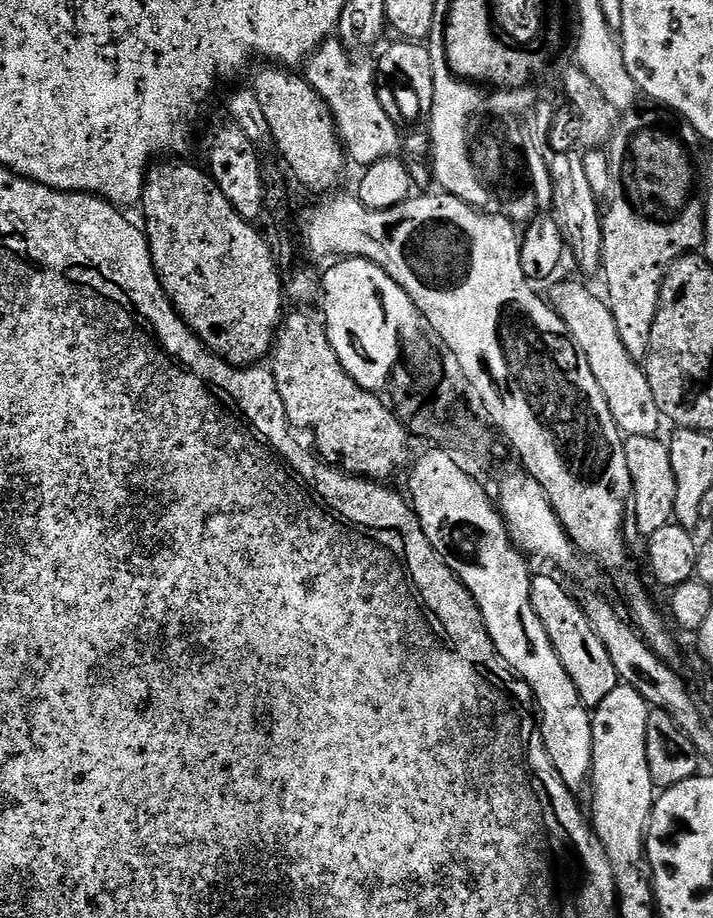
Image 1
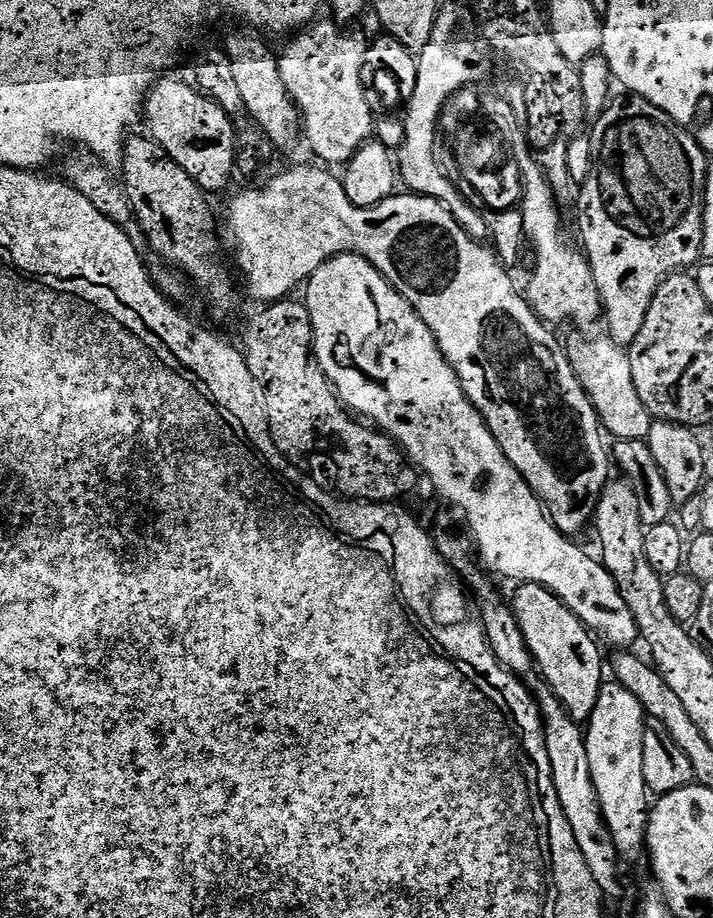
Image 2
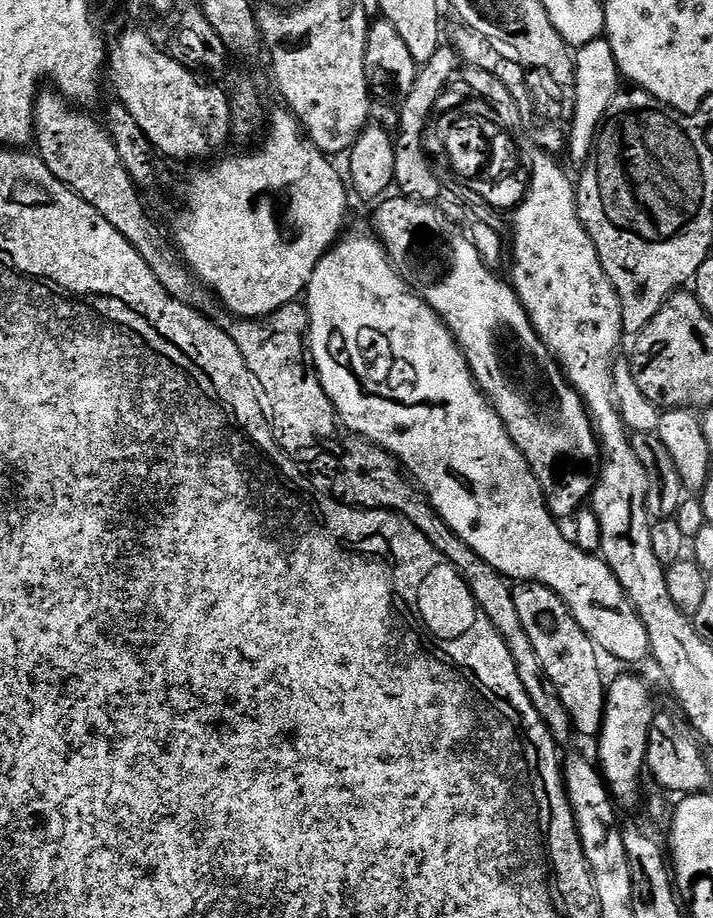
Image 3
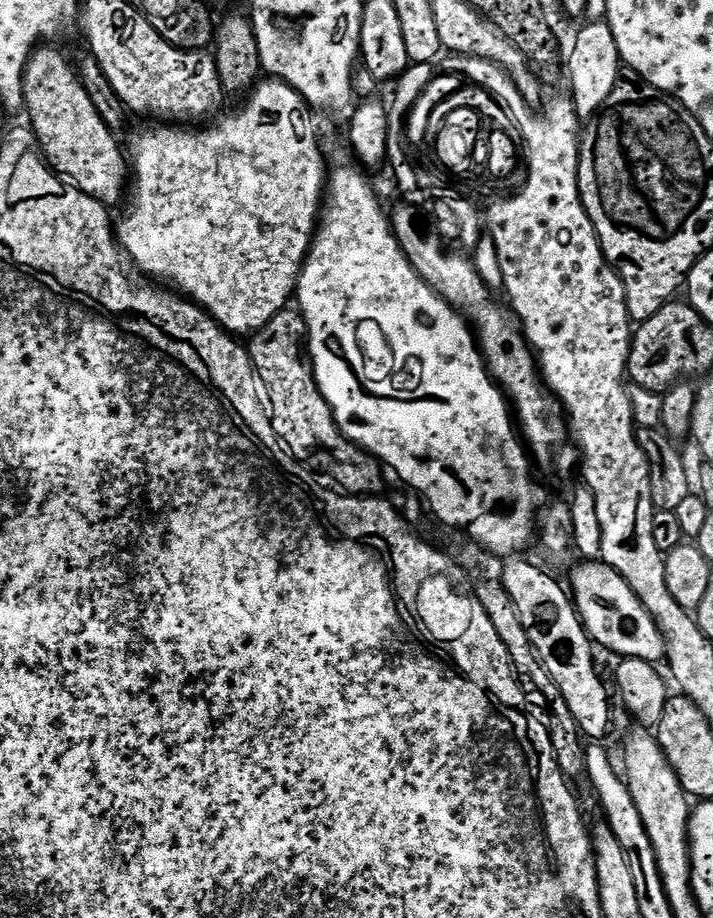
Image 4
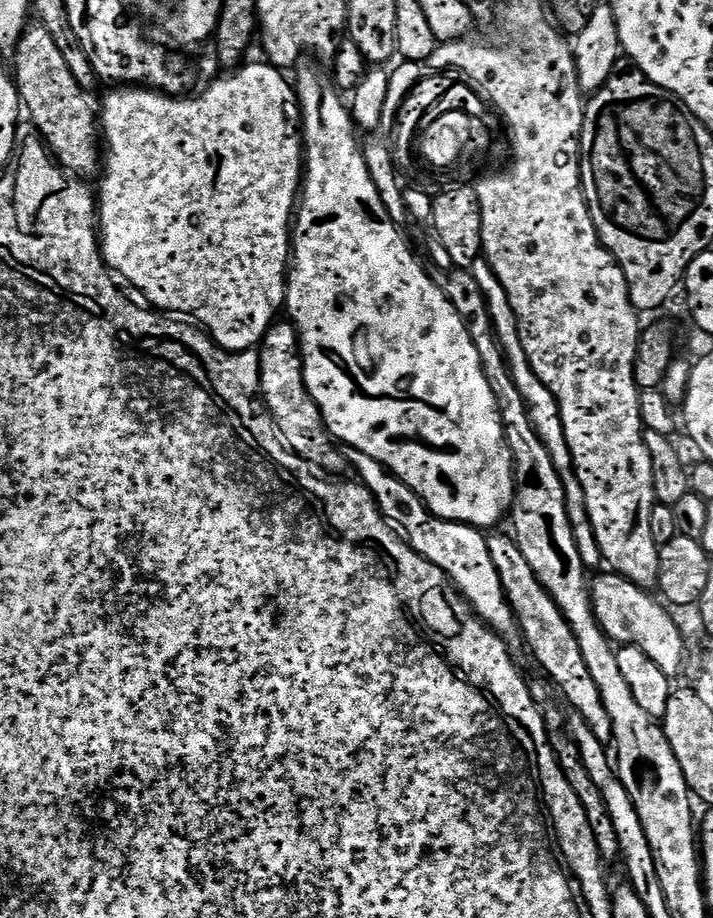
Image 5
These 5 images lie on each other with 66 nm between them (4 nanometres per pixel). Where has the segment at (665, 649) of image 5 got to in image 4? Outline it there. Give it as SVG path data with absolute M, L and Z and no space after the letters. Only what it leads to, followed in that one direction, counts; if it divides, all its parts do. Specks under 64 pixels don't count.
M580 562L572 572L570 595L580 613L580 620L589 637L616 656L628 656L629 661L653 666L665 659L664 639L646 606L638 602L634 590L610 565L603 562Z

